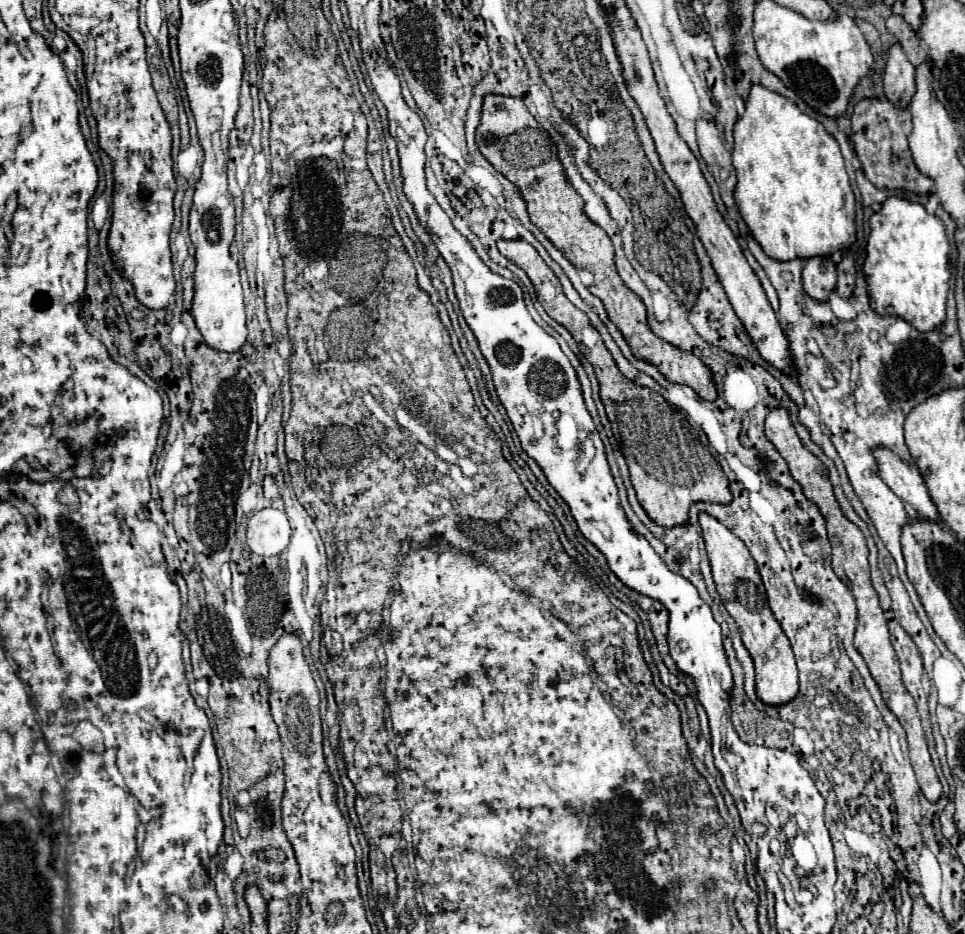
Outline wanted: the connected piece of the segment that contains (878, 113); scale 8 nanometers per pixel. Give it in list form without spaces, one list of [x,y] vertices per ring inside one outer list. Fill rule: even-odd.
[[[866,98],[854,106],[852,112],[852,144],[856,156],[862,162],[862,170],[866,178],[876,188],[892,188],[892,190],[906,190],[912,194],[930,194],[932,180],[922,176],[912,160],[912,152],[908,148],[908,134],[912,130],[910,110],[898,110],[888,100]]]

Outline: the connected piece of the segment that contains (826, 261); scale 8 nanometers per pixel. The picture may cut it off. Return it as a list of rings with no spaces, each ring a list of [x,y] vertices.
[[[810,258],[802,270],[802,282],[806,294],[814,302],[826,302],[836,288],[836,266],[830,258]]]

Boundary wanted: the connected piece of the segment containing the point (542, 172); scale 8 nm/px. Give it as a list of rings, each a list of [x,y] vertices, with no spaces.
[[[498,94],[484,96],[480,126],[476,128],[476,146],[480,154],[516,186],[516,190],[526,202],[530,220],[540,228],[540,232],[576,268],[588,268],[594,274],[590,292],[602,300],[610,322],[614,322],[616,328],[622,332],[632,354],[638,360],[654,364],[666,376],[668,382],[690,386],[702,400],[716,400],[716,386],[712,382],[712,372],[706,368],[706,364],[698,356],[666,344],[650,330],[642,300],[630,288],[624,286],[622,278],[616,272],[614,246],[610,238],[602,232],[600,226],[592,224],[584,216],[582,198],[566,182],[562,164],[550,146],[550,136],[526,110],[522,98]]]

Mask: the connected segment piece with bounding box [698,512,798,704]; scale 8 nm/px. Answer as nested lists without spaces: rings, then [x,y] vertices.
[[[706,512],[698,514],[706,552],[712,566],[712,576],[716,582],[716,590],[722,598],[724,608],[736,620],[742,642],[750,652],[756,666],[756,694],[764,704],[786,704],[798,694],[798,670],[794,662],[794,654],[786,634],[782,632],[778,620],[766,602],[766,592],[756,568],[754,558],[750,556],[746,544],[734,536],[724,524]]]

